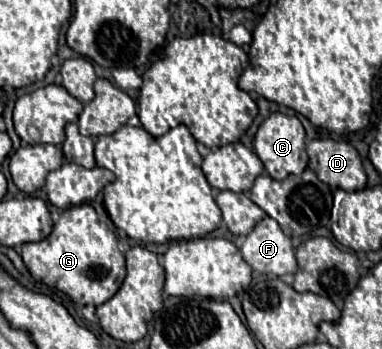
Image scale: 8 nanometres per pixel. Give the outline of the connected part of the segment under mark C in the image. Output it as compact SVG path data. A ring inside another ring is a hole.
M271 113L259 127L253 147L255 153L259 155L259 159L265 165L265 171L273 177L273 179L285 179L287 175L299 175L303 173L303 169L307 167L306 132L301 125L301 121L293 115L283 115L283 113Z

